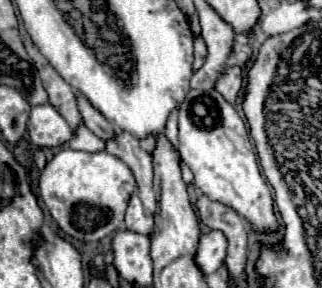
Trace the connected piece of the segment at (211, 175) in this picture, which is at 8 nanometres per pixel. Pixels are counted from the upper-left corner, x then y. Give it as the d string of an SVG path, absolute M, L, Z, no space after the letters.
M190 90L178 114L178 154L194 174L194 186L210 200L236 210L254 232L272 234L280 230L274 214L272 188L260 174L248 128L234 106L216 90Z

